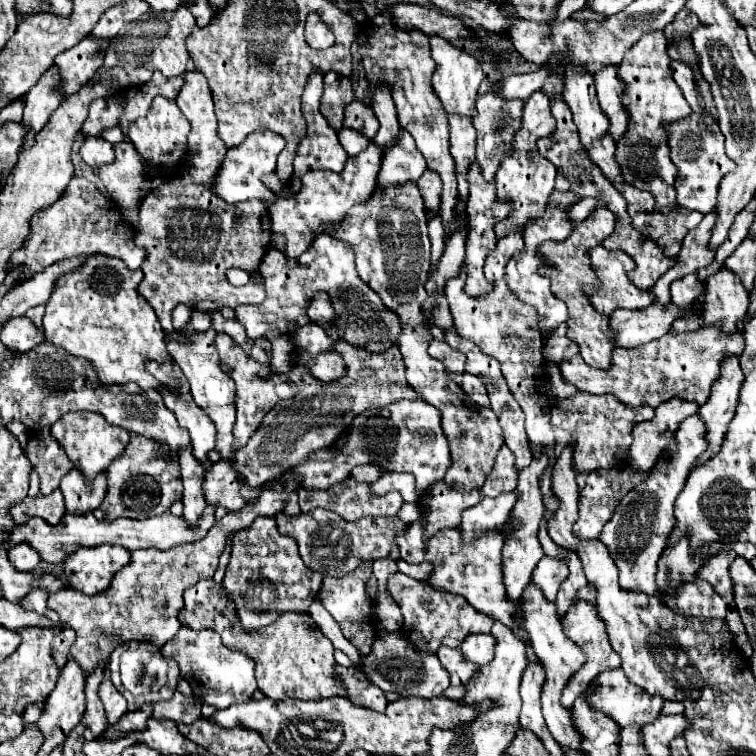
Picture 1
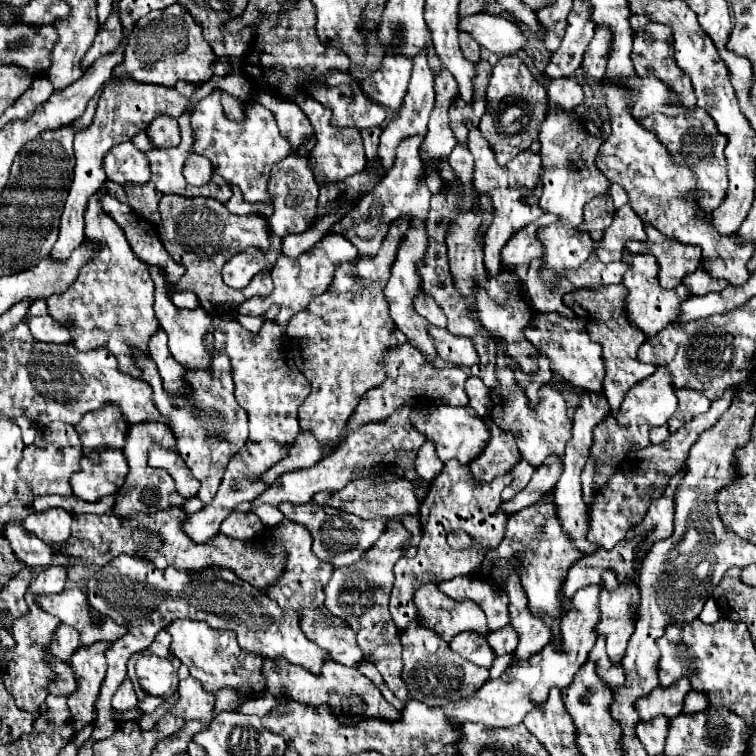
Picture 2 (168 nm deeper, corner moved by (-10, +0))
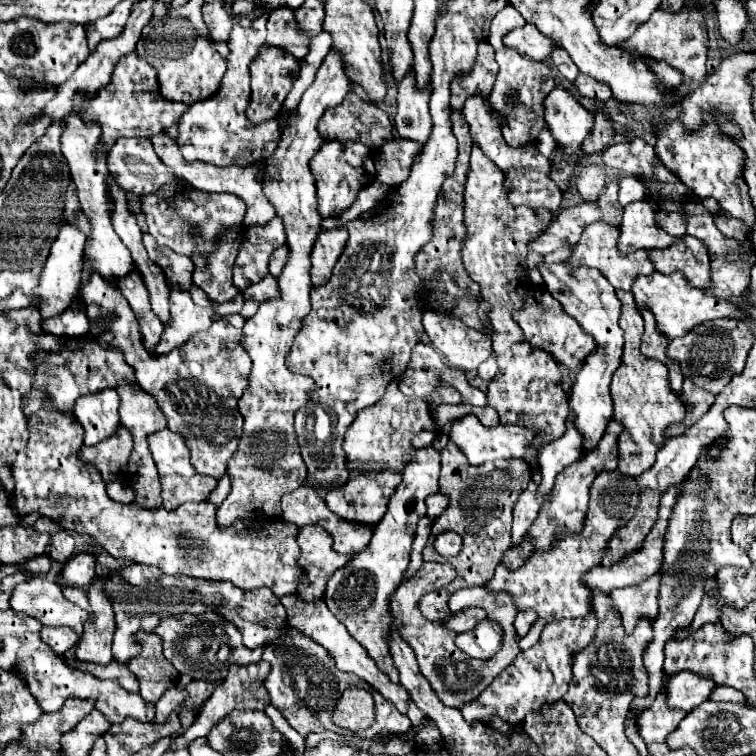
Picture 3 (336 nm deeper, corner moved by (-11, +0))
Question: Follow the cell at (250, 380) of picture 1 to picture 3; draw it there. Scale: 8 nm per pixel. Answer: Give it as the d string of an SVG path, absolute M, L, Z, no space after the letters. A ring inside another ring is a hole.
M332 46L316 74L314 84L304 92L296 116L292 116L292 120L288 120L288 128L282 130L280 148L276 148L276 152L266 160L262 188L264 196L276 208L276 214L284 220L290 256L282 274L278 276L280 296L260 304L258 312L248 318L242 328L244 348L252 358L252 374L248 390L238 400L238 410L244 416L244 432L238 450L228 460L232 492L218 508L216 520L220 526L230 526L236 520L282 518L280 498L288 494L288 488L292 492L306 482L306 468L294 432L294 414L298 408L306 406L312 380L288 372L286 356L292 348L296 332L300 330L302 318L310 312L310 252L322 228L316 204L316 182L310 170L310 160L322 146L316 124L328 108L342 104L348 92L350 80L344 70L342 54Z

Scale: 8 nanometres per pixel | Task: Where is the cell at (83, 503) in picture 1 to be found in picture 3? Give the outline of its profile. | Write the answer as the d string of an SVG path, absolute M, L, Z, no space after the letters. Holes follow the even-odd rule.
M118 424L116 434L108 440L102 440L96 446L82 446L80 460L96 466L104 478L110 482L112 478L122 478L128 472L128 458L132 452L132 436L130 432Z

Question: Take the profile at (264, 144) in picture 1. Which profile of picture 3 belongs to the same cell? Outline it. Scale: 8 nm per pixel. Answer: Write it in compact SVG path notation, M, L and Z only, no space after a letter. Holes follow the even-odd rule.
M266 16L256 18L258 26L252 28L232 28L228 38L230 54L226 58L228 72L222 80L220 92L212 100L204 100L200 104L192 104L188 112L178 122L178 148L186 162L208 162L214 166L250 166L256 164L262 158L262 150L266 142L280 138L280 128L276 120L268 120L268 124L250 124L250 120L244 116L250 96L250 62L252 56L260 50L260 46L266 42L266 28L264 28Z

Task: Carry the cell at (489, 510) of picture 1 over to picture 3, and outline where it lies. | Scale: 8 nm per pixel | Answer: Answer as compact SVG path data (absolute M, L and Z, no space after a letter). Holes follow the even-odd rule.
M570 410L568 416L568 426L566 432L554 440L548 442L540 448L538 464L540 464L540 474L542 474L542 484L538 486L538 500L542 500L554 486L556 476L572 462L576 462L582 456L582 434L574 426L576 414Z

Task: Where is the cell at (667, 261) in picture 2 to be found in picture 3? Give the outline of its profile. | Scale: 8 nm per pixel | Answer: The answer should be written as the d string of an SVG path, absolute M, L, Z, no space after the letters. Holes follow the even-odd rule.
M684 236L678 244L672 244L672 248L648 252L656 270L662 274L672 274L680 270L688 282L696 288L710 286L710 256L704 242Z

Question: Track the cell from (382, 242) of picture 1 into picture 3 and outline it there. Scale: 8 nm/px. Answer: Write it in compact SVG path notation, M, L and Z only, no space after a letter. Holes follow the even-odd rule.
M410 68L404 80L398 84L398 112L396 112L396 130L406 140L418 140L426 144L432 132L432 120L428 112L432 88L430 84L424 90L416 88L416 74Z

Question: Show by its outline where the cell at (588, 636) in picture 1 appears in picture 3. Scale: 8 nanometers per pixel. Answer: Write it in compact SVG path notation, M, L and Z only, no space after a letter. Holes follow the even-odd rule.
M660 574L626 588L616 588L610 592L616 610L622 616L622 624L626 632L632 632L640 616L654 618L658 616L658 590L660 590Z

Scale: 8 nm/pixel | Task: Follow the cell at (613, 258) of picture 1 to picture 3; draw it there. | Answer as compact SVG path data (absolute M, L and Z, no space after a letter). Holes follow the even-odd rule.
M654 272L652 276L640 278L640 286L632 286L632 294L636 298L638 308L650 308L656 316L658 330L664 332L668 338L686 336L694 326L698 326L704 320L714 318L742 318L742 310L732 306L730 302L716 300L716 296L706 294L702 288L694 288L688 284L688 280L682 276L682 272L674 272L670 276L664 276L660 272Z

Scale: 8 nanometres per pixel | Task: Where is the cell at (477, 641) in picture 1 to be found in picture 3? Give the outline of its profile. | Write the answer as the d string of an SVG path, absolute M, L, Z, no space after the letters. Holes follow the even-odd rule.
M526 610L526 612L518 612L518 616L516 616L516 622L514 622L514 626L516 626L516 632L518 632L518 636L522 638L522 636L526 636L526 632L534 626L538 622L538 614L534 612L534 610Z

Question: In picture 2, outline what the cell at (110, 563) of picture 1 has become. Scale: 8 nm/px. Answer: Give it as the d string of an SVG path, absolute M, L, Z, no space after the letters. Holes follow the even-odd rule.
M121 554L117 556L117 572L111 576L111 586L117 590L127 590L127 600L125 602L109 602L103 598L91 598L91 606L99 610L101 614L111 616L117 624L127 624L131 632L123 636L121 640L115 640L111 648L105 652L107 658L107 674L101 684L101 694L97 698L95 710L95 728L87 744L109 738L117 730L117 720L113 716L113 706L111 706L111 696L115 694L117 686L125 680L127 676L127 660L135 652L143 652L153 640L155 634L171 624L177 618L189 618L189 620L205 620L211 628L223 628L223 630L233 630L239 636L239 646L255 652L259 656L271 658L277 662L279 658L285 658L291 664L299 664L307 668L311 674L319 676L321 666L327 660L327 652L321 650L315 642L311 642L301 626L299 626L299 614L297 612L283 612L273 600L261 594L261 590L255 590L251 584L241 580L237 574L225 568L209 568L205 574L187 574L187 572L175 572L171 568L159 570L151 564L151 560L141 558L141 556L127 556ZM175 576L183 576L181 588L173 590L175 586Z

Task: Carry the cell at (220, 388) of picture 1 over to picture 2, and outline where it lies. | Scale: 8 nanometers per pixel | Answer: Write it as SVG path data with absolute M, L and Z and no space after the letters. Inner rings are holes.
M151 266L151 276L155 282L155 316L161 324L161 328L165 330L165 334L169 336L169 350L175 356L175 360L179 360L179 364L183 364L187 370L205 370L211 368L213 356L207 348L205 336L209 332L211 326L211 316L207 316L207 312L203 312L203 308L195 308L195 310L187 310L187 308L177 308L165 290L165 278L161 276L157 266Z

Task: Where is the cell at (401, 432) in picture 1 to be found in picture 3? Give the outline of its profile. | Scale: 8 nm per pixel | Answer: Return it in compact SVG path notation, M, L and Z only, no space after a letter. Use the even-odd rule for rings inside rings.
M468 414L468 416L452 422L452 430L448 436L464 452L464 456L468 458L468 462L472 466L480 466L484 462L498 460L498 458L522 458L522 460L530 462L532 466L538 466L538 452L532 448L532 440L534 440L536 432L532 428L522 428L522 426L486 428L480 424L480 420L474 414Z

